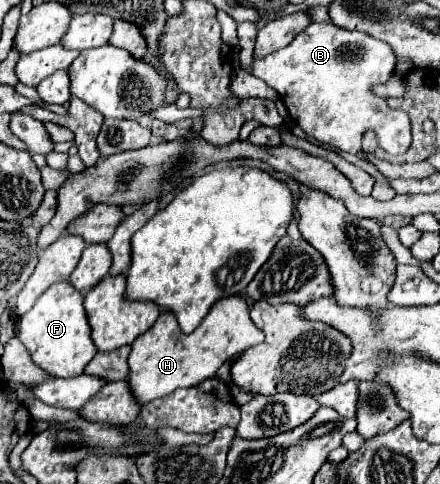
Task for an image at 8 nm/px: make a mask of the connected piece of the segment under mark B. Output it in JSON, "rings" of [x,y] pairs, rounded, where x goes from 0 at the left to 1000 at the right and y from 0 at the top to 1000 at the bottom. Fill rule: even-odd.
{"rings":[[[714,45],[618,116],[577,116],[568,153],[623,182],[668,252],[727,298],[805,318],[818,310],[823,277],[850,269],[864,306],[886,318],[914,318],[936,293],[927,240],[914,227],[886,227],[877,202],[845,190],[850,178],[891,161],[895,136],[900,116],[868,83],[841,79],[832,66]]]}

